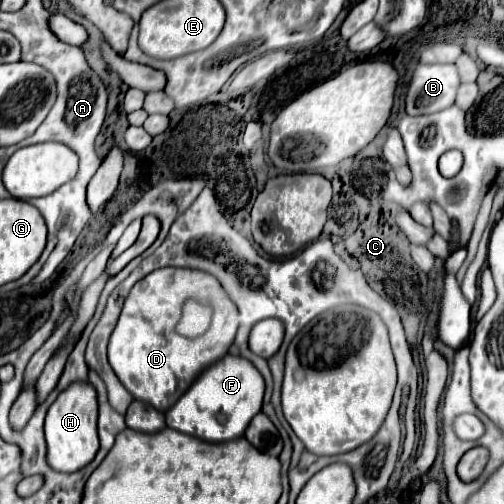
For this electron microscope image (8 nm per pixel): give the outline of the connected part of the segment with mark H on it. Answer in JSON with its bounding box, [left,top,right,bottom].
[44,383,98,473]

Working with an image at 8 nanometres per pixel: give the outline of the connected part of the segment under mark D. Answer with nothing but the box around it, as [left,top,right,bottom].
[108,267,238,411]

